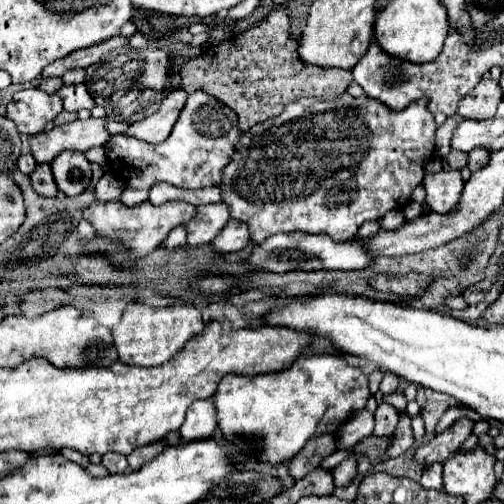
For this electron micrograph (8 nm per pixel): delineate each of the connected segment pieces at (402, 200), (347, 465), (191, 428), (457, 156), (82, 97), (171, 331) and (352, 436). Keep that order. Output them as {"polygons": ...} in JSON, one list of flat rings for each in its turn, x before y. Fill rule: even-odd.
{"polygons":[[[344,93,344,95,340,95,336,99,328,99,328,101,314,99,314,97,296,99,280,115,266,119,264,123,256,123,256,127,250,127,248,131,244,131,240,135,240,139,236,143,234,157,222,171,222,183,220,183,222,203,228,205,232,219,248,223,250,239,254,243,262,243,264,239,268,239,274,233,292,233,292,231,304,231,304,233,312,233,312,235,330,235,336,243,350,241,358,233,358,229,364,221,380,219,388,211,402,209,410,201,414,187,418,187,424,179,424,161,430,159,434,153,434,131,436,131,436,123,434,123,434,115,428,111,428,99,418,99,416,103,410,103,404,111,388,111,388,107,384,107,384,103,380,103,378,99,366,97,366,95,354,99,348,93]],[[350,455,348,459,344,459,340,465,336,465,332,471,332,477,334,477,334,485,336,487,346,487,354,481,358,469,356,469,356,457]],[[212,399,192,403,192,407,188,407,186,421,180,427,182,441,190,443,190,441,196,441,196,439,212,437,214,429,218,427,214,415,216,415,216,409,212,407]],[[450,151,446,157,442,157,442,169,444,171,452,171,452,169,462,169,466,167,466,157,468,153,460,153,460,151]],[[64,85,58,89,58,95,62,97,66,111,80,111,80,109,90,111,94,107,94,99,84,85]],[[130,303,118,325,112,327,114,347,118,359,126,365,156,367,172,359,190,339,194,339,204,329,202,313,190,303,174,303,166,307,150,307,146,303]],[[368,409,352,415,352,419,348,419,340,431,338,431,338,439,336,439,336,447,338,449,350,449,354,447,360,439,372,435,374,429,374,413,370,413]]]}

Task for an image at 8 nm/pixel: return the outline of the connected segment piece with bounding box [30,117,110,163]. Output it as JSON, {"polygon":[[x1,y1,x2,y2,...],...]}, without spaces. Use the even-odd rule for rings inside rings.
{"polygon":[[86,119,72,121,68,125,58,125,52,131,42,131,30,137,30,151,38,163,52,163,56,155,64,149,88,151,96,145,108,143,110,135,106,131,106,119]]}

